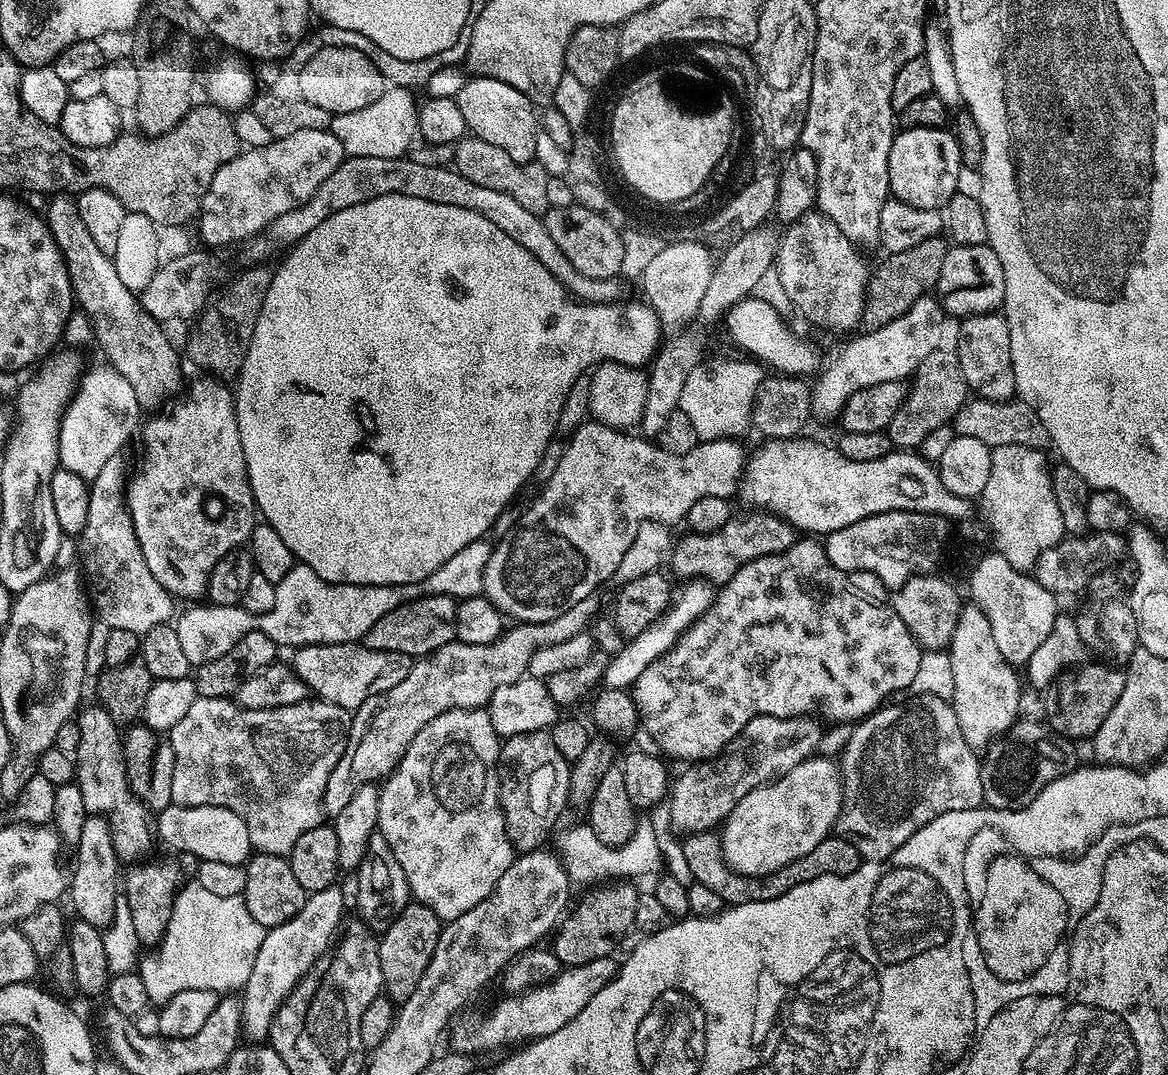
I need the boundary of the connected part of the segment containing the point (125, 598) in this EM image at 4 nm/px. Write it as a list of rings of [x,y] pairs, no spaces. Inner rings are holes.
[[[120,454],[110,457],[90,481],[85,524],[78,535],[80,564],[84,567],[82,576],[95,619],[108,628],[143,634],[173,619],[174,597],[162,587],[158,578],[154,578],[154,574],[150,574],[140,553],[132,519],[124,503],[126,468],[124,472],[123,458]]]

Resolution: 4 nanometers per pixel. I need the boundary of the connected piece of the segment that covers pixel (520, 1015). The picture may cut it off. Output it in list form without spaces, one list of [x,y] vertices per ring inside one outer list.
[[[603,956],[594,962],[565,967],[552,979],[545,980],[543,984],[527,988],[516,995],[505,995],[505,1000],[498,1001],[484,1017],[461,1015],[450,1028],[451,1051],[469,1054],[488,1052],[491,1048],[502,1047],[503,1044],[516,1046],[521,1042],[531,1042],[546,1034],[554,1034],[562,1030],[562,1026],[566,1026],[566,1022],[570,1022],[570,1018],[574,1018],[578,1010],[586,1006],[586,1002],[590,1002],[590,998],[605,982],[616,975],[618,964],[614,961],[612,956]]]

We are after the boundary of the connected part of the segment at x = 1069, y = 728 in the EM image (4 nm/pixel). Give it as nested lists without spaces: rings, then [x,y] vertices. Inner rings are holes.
[[[1108,662],[1093,663],[1081,663],[1071,670],[1061,672],[1043,693],[1044,716],[1049,724],[1047,727],[1057,737],[1073,736],[1076,740],[1083,736],[1095,737],[1102,722],[1106,722],[1114,702],[1118,702],[1120,687],[1124,684],[1124,672]]]

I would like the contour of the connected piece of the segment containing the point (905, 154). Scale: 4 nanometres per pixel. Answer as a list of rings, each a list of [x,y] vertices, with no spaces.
[[[947,127],[942,128],[909,128],[904,132],[897,131],[892,137],[890,158],[888,159],[888,186],[891,195],[897,200],[906,202],[915,208],[940,210],[947,204],[950,197],[961,187],[960,184],[960,144],[948,133]]]

